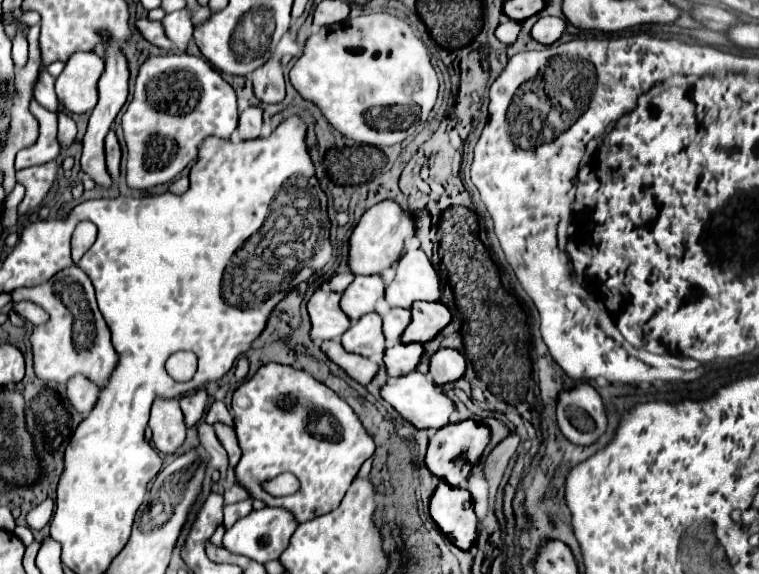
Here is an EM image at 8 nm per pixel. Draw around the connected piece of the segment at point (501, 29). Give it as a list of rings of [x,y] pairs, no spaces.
[[[508,19],[506,23],[500,23],[500,25],[498,25],[498,29],[496,29],[496,37],[498,37],[502,43],[512,45],[512,43],[518,39],[520,29],[522,29],[522,25],[520,25],[518,21]]]

